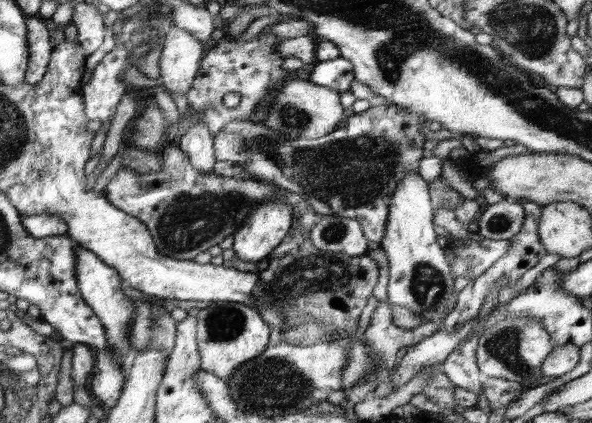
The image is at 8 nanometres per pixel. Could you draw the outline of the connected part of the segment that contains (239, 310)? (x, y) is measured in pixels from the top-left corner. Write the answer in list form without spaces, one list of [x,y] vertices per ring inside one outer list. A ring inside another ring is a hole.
[[[214,301],[212,305],[200,307],[197,317],[198,350],[201,353],[200,368],[216,377],[230,378],[240,365],[265,352],[270,339],[271,327],[261,313],[242,303]]]

